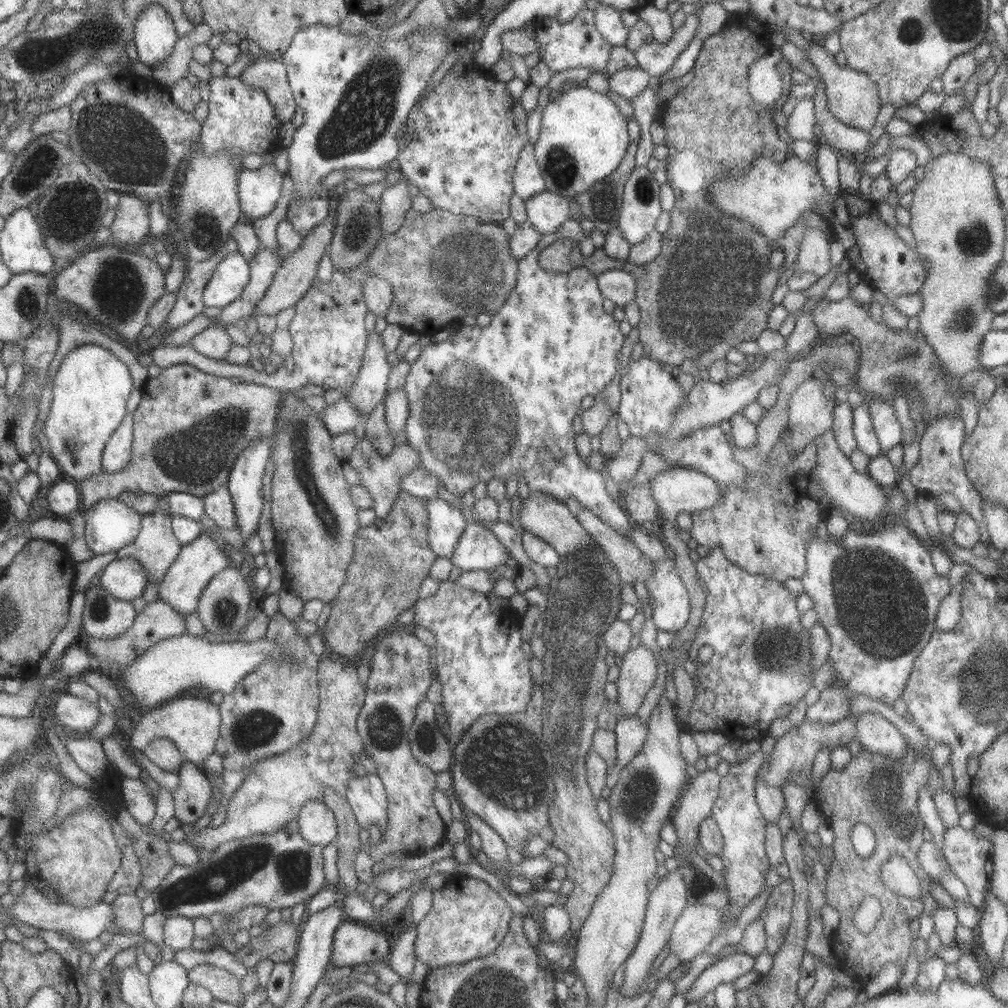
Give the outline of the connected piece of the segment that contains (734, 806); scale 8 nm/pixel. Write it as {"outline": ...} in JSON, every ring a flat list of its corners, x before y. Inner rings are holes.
{"outline":[[759,749,743,762,730,764,728,774,720,779,719,793,711,810,711,817,723,836,723,853,718,857,724,863,722,876,732,902,727,909,731,916,735,916,735,920,741,910,764,890,769,869,769,860,765,854,767,820,762,816,755,799,755,778,766,758,768,755]]}

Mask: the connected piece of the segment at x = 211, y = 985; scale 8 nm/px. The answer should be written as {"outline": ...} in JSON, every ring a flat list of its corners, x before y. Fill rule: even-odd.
{"outline":[[198,965,191,970,192,983,204,986,223,1002,244,1006,247,996,242,994,242,982,236,975,211,965]]}

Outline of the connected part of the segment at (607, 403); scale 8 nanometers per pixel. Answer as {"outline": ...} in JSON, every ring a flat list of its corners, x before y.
{"outline":[[618,376,608,383,600,394,595,396,594,405,580,414,582,430,589,437,599,436,608,419,617,412,621,401,621,388]]}

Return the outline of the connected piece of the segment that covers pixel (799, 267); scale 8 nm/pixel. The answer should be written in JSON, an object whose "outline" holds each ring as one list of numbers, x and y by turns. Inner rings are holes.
{"outline":[[808,229,803,234,795,270,798,272,814,273,816,276,828,274,834,267,830,259,830,241,820,229]]}

